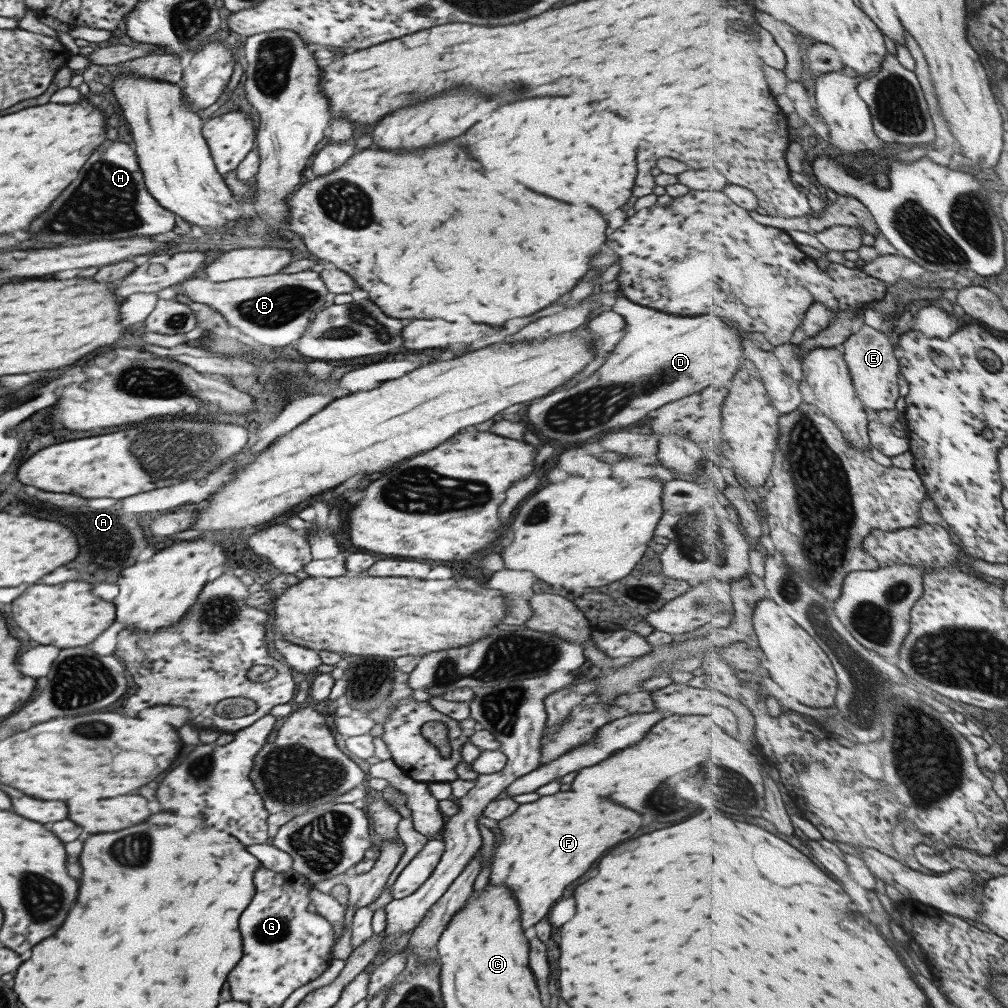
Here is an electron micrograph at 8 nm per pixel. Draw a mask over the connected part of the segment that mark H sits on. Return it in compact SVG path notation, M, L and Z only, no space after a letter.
M106 139L88 158L86 168L80 170L78 178L62 192L62 196L36 216L32 226L28 226L28 232L32 232L32 240L54 244L52 248L58 248L135 236L162 237L175 227L176 217L148 192L134 146Z

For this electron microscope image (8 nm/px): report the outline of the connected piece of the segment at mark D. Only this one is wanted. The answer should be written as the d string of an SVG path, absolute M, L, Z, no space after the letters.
M616 297L610 302L612 311L624 317L626 328L624 336L616 344L598 370L595 370L590 378L582 382L550 394L542 398L538 404L532 404L528 408L528 420L536 424L536 430L558 442L588 442L590 438L602 436L608 430L618 428L636 428L639 424L649 420L652 410L656 410L664 404L686 398L695 392L705 388L731 387L735 375L741 370L744 357L744 340L737 328L725 321L721 316L678 316L671 315L655 308L648 308L636 304L626 297Z

